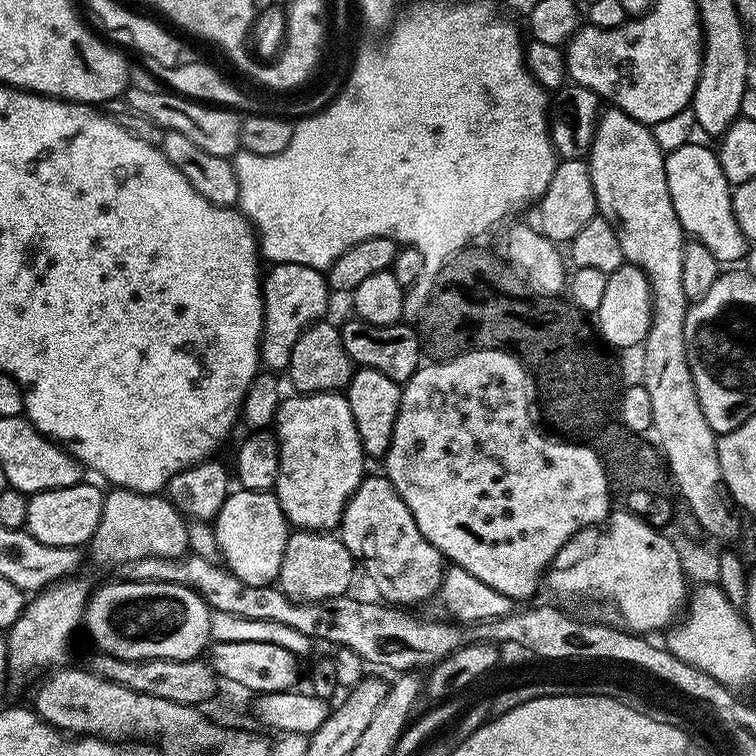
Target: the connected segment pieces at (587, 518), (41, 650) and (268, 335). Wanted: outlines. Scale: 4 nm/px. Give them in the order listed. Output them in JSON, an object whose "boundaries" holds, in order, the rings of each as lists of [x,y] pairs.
{"boundaries":[[[[478,348],[474,352],[462,352],[451,360],[428,363],[419,367],[403,385],[398,418],[394,422],[394,434],[390,438],[388,455],[382,460],[382,464],[388,467],[386,469],[388,481],[392,483],[394,490],[398,490],[410,514],[414,514],[414,522],[418,522],[418,530],[422,530],[422,534],[441,552],[445,561],[474,574],[474,578],[486,582],[486,586],[494,586],[494,590],[506,594],[513,602],[524,602],[520,600],[534,595],[536,587],[538,589],[541,587],[550,565],[555,561],[552,559],[567,546],[568,539],[575,532],[580,532],[591,524],[603,525],[607,521],[610,515],[610,507],[608,508],[610,481],[604,470],[604,464],[596,451],[589,448],[587,443],[569,442],[564,438],[551,440],[536,429],[536,424],[532,421],[532,412],[528,409],[530,373],[521,364],[520,359],[511,352],[499,348]]],[[[80,578],[61,580],[59,584],[35,593],[25,603],[22,618],[18,618],[18,622],[14,622],[14,626],[7,629],[8,670],[13,681],[69,663],[68,651],[72,648],[76,631],[81,631],[90,595],[87,582],[76,579]]],[[[294,262],[272,264],[263,273],[264,290],[264,329],[260,335],[260,362],[265,369],[280,374],[290,362],[290,354],[294,350],[294,342],[311,324],[325,319],[324,311],[328,308],[327,275],[319,268],[302,266]]]]}

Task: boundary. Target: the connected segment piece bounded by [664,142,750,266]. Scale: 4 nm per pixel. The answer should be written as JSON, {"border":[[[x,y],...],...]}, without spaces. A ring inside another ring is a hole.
{"border":[[[689,142],[665,155],[664,169],[670,202],[674,202],[674,214],[685,233],[702,242],[702,246],[706,246],[722,266],[735,265],[732,264],[735,260],[743,261],[748,255],[750,241],[742,234],[734,218],[730,185],[719,155],[704,144]]]}

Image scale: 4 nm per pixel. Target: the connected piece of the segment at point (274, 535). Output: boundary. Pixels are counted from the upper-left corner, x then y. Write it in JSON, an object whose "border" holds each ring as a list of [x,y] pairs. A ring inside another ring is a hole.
{"border":[[[229,491],[222,510],[216,515],[214,527],[218,546],[224,555],[224,564],[229,572],[242,578],[242,582],[250,582],[254,586],[272,586],[279,581],[282,554],[286,554],[290,525],[284,517],[275,491]]]}

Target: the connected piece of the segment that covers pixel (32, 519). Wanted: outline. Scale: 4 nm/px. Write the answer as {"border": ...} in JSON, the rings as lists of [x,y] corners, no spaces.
{"border":[[[81,482],[74,486],[66,486],[62,490],[46,490],[33,492],[28,496],[26,510],[26,530],[38,542],[46,542],[46,546],[66,546],[80,548],[87,545],[92,535],[98,530],[98,522],[102,518],[102,506],[105,493],[99,492],[89,482]]]}

